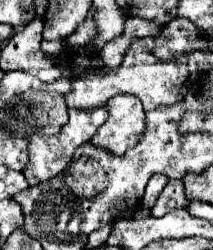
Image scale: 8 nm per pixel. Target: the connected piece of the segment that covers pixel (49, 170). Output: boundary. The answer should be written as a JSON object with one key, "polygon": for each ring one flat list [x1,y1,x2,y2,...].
{"polygon":[[107,105,97,107,95,111,77,111,77,109,71,109,69,123,61,129,59,135,31,135,31,141,29,141,29,163,27,163,27,169,23,171,27,183,29,185,39,185,39,183,47,181,49,177,59,175,69,165,75,149,79,145,91,141,91,137,105,123,105,119,107,119]]}

